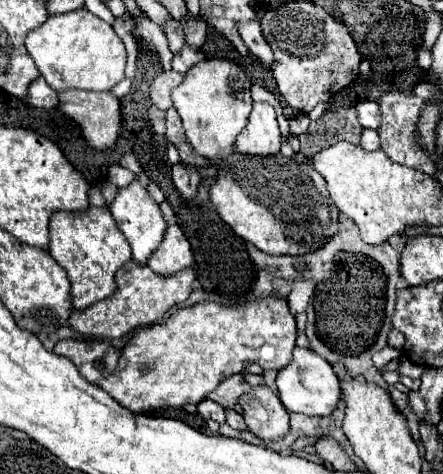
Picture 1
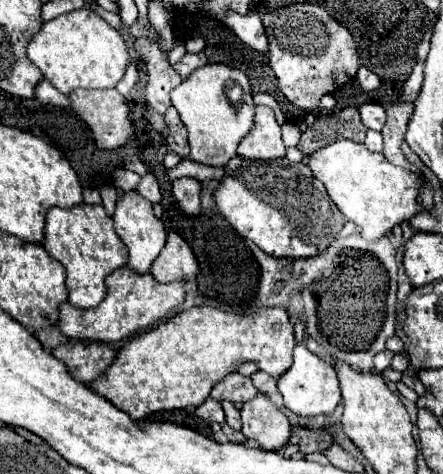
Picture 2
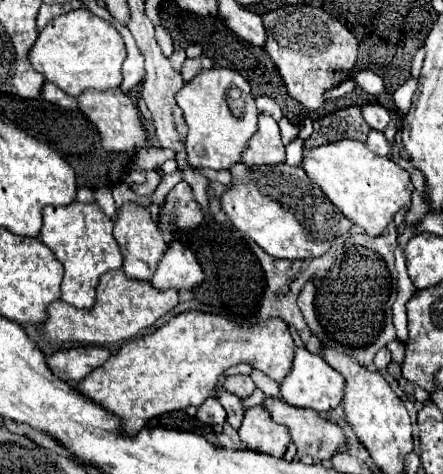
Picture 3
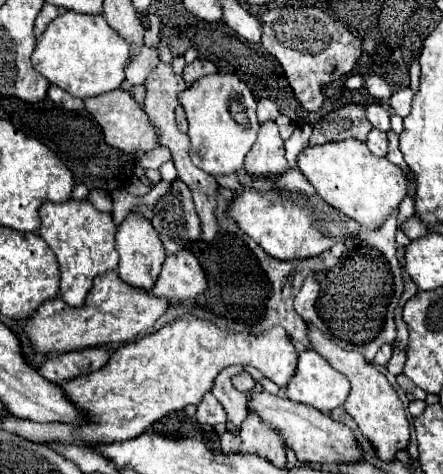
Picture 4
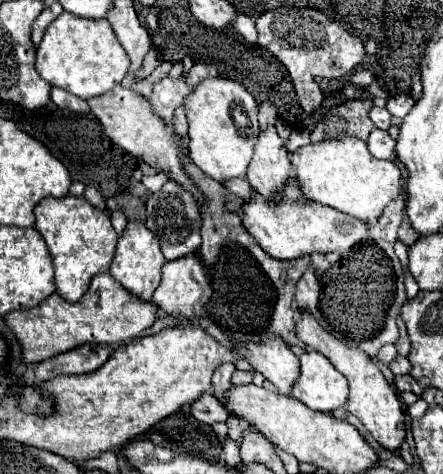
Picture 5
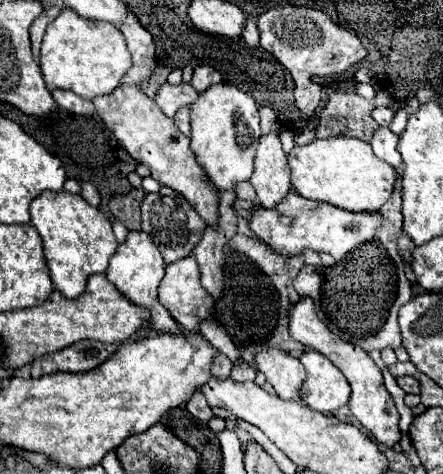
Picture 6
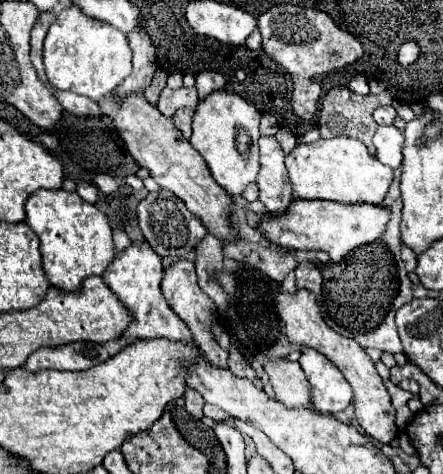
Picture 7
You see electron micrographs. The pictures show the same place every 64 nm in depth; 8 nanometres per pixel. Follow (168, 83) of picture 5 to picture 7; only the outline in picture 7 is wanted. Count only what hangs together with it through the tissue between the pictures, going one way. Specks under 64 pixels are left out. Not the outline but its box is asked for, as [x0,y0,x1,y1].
[158,88,198,116]

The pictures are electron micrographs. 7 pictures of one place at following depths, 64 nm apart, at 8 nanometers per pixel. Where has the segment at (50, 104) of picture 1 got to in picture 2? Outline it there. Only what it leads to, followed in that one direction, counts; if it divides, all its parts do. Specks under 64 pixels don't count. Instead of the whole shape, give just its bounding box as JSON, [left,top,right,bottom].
[36,80,70,108]

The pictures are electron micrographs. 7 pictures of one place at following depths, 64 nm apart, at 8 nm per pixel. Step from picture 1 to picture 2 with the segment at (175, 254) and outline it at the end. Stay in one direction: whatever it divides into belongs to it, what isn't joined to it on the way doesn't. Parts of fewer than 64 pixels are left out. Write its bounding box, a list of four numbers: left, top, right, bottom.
[152,232,200,284]

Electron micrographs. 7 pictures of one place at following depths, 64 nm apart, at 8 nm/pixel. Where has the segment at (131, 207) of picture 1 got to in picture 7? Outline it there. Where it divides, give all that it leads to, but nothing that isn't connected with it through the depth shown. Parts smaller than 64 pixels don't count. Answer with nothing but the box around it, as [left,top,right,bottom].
[104,244,194,344]

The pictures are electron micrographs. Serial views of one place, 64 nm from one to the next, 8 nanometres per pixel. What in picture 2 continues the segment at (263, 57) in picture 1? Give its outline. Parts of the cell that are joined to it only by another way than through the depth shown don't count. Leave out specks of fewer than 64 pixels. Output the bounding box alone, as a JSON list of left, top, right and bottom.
[224,10,268,54]

